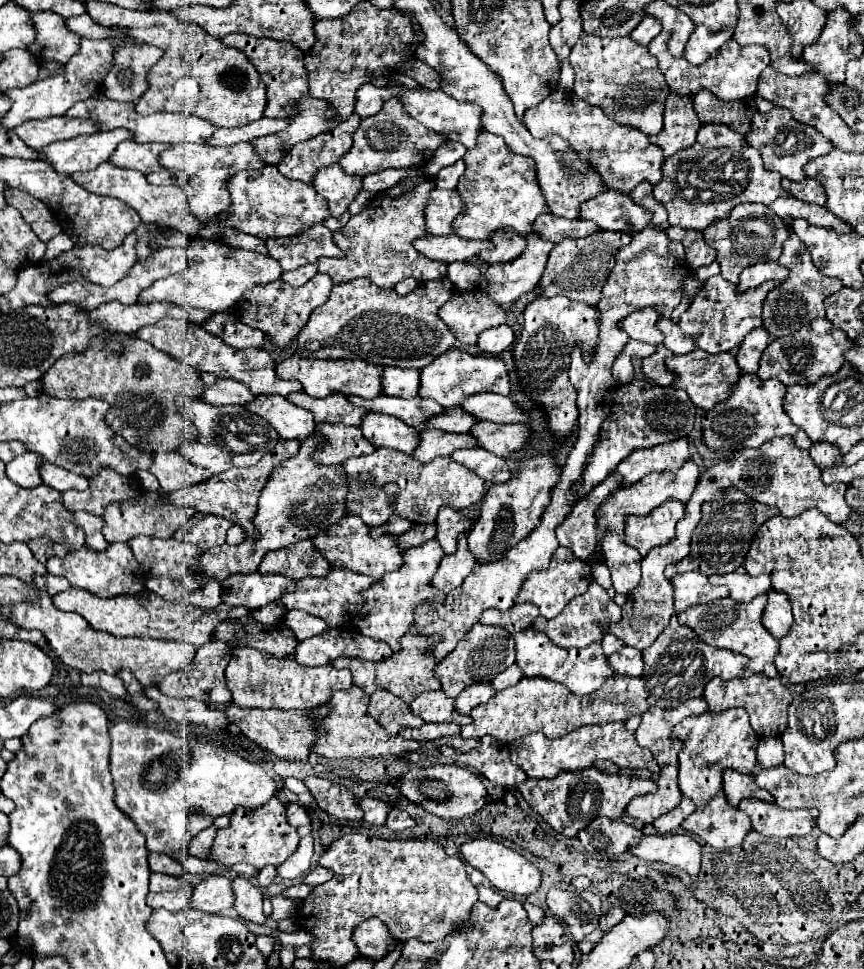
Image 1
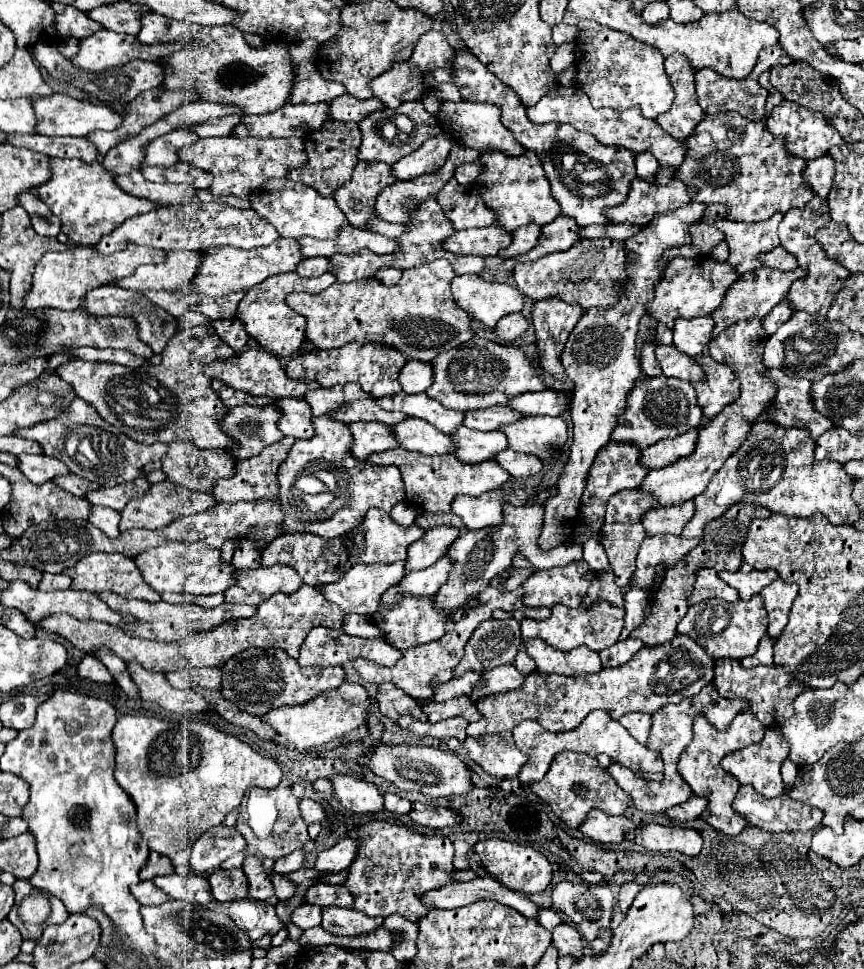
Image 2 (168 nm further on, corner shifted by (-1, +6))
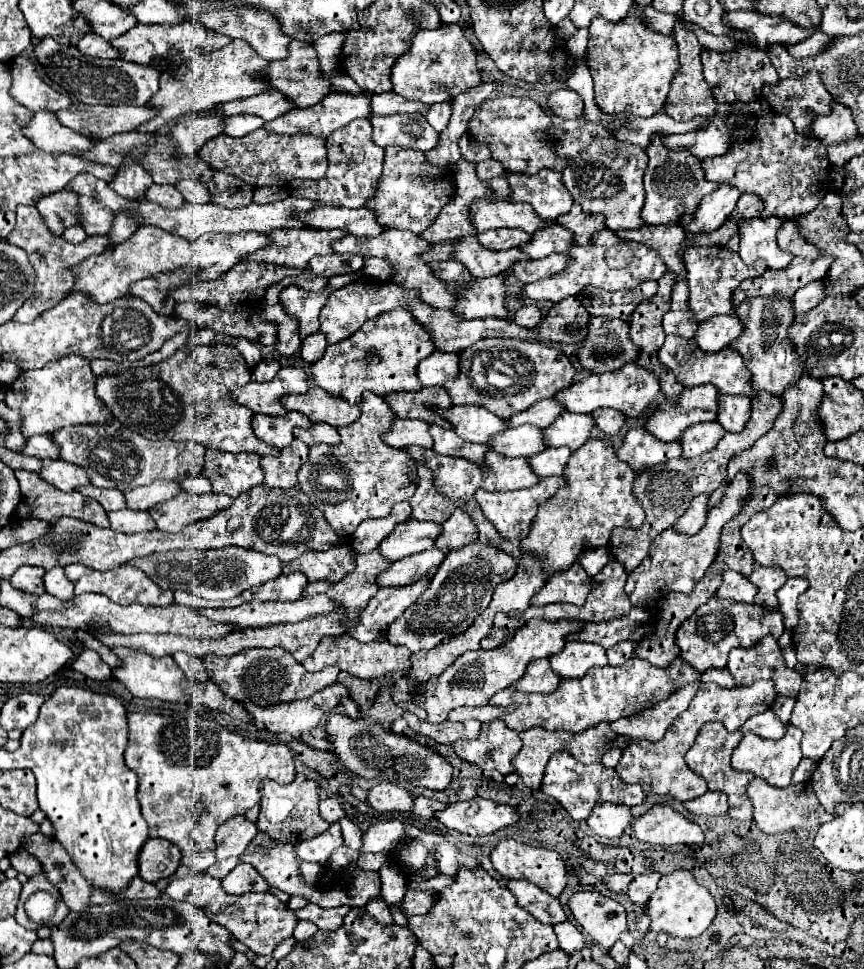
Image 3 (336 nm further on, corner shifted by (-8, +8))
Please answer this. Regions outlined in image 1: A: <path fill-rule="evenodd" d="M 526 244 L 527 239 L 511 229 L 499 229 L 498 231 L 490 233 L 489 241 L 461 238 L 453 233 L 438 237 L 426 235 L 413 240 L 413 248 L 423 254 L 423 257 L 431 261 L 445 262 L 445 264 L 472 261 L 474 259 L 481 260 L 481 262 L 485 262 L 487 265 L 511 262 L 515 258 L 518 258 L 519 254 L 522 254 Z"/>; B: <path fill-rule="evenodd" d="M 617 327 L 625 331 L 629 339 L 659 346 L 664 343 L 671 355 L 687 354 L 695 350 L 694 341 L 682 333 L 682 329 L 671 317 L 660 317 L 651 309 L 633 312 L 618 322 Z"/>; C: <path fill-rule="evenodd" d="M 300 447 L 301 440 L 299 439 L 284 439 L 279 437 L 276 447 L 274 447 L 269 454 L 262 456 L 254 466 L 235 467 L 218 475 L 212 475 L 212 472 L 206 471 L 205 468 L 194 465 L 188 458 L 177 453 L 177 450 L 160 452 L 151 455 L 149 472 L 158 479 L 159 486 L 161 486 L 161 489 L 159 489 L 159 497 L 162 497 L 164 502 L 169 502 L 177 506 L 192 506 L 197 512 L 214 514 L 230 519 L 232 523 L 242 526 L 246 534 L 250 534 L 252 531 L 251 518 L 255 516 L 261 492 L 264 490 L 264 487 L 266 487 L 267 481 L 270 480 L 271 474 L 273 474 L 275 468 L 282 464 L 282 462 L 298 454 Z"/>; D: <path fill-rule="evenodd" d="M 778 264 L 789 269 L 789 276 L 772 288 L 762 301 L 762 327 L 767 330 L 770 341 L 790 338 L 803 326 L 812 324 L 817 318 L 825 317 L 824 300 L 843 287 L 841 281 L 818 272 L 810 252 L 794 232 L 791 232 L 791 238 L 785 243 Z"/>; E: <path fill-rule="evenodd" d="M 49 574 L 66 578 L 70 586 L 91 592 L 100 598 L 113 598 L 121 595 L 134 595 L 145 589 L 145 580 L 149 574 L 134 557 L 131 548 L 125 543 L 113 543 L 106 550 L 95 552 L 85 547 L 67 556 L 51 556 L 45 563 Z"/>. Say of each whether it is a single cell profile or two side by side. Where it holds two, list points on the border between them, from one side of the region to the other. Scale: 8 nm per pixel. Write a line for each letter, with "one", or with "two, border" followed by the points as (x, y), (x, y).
A: two, border (489, 240), (490, 247), (483, 249), (474, 258)
B: two, border (661, 317), (655, 322), (655, 325), (662, 335), (663, 342)
C: two, border (212, 475), (197, 483), (179, 489), (160, 489)
D: one
E: one

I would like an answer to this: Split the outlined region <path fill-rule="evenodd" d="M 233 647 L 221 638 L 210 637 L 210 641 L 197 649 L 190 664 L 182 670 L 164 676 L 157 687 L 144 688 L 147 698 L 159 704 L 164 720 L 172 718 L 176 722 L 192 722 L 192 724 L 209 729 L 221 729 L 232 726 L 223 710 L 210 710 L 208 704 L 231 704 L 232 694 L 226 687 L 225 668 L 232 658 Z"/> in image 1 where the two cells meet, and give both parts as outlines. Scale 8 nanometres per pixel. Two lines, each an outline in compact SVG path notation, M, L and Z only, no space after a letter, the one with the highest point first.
M210 637L210 641L203 644L197 649L196 655L190 664L182 668L182 670L171 672L164 676L157 687L162 694L175 698L195 698L205 704L231 704L232 694L230 689L226 687L225 668L232 658L233 647L221 638Z
M158 687L144 688L147 698L159 704L164 720L172 718L176 722L192 724L209 729L221 729L232 726L223 710L210 710L208 704L195 698L175 698L162 694Z

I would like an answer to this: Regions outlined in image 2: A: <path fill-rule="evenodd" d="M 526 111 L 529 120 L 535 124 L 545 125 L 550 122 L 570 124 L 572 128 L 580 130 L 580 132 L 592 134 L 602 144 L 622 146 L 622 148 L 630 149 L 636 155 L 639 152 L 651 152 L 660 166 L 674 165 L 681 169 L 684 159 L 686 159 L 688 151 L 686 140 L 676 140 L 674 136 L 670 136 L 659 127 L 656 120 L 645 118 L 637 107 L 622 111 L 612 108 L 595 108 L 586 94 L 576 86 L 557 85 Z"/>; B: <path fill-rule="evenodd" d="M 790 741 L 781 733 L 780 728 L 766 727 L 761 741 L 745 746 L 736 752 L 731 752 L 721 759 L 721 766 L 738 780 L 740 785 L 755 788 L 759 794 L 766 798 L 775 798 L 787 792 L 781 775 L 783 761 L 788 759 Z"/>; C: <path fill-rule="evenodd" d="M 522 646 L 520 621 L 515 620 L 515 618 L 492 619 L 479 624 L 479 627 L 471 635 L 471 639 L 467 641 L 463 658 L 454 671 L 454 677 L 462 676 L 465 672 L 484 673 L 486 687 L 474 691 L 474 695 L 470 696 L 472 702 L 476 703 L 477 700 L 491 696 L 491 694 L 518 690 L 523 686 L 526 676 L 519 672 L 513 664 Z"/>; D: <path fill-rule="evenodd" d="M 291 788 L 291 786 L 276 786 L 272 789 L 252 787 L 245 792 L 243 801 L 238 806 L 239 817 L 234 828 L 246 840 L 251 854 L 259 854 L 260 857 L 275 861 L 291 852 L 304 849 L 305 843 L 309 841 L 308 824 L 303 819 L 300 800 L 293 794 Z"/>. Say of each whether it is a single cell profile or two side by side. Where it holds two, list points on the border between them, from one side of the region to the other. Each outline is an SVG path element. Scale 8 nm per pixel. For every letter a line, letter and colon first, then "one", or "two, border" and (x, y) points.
A: one
B: one
C: two, border (512, 664), (497, 665), (484, 673)
D: one

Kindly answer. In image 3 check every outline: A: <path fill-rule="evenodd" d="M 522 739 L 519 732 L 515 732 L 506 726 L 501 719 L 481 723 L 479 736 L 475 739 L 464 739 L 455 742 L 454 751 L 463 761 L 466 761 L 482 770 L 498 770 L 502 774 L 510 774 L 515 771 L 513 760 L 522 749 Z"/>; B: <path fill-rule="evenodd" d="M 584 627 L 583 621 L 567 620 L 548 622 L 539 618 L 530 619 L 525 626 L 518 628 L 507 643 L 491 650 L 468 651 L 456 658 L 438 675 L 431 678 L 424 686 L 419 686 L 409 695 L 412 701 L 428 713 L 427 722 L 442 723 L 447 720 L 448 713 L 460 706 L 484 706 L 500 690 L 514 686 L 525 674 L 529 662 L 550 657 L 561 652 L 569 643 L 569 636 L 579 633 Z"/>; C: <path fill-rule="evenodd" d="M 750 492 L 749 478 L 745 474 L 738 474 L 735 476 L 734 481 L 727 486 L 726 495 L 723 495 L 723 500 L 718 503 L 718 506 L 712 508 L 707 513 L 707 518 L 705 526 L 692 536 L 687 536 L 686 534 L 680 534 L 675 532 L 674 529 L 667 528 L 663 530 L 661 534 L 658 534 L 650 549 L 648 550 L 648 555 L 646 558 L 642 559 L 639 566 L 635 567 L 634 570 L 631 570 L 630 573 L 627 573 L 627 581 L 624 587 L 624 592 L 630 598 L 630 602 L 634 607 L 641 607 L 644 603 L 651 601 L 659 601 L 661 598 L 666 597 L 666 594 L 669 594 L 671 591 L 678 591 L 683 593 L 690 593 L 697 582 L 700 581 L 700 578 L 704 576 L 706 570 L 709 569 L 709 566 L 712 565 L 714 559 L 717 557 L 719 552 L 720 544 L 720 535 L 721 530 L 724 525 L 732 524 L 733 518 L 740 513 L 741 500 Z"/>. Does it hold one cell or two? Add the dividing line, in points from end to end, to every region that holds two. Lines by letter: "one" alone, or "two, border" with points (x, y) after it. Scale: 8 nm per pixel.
A: one
B: one
C: one

